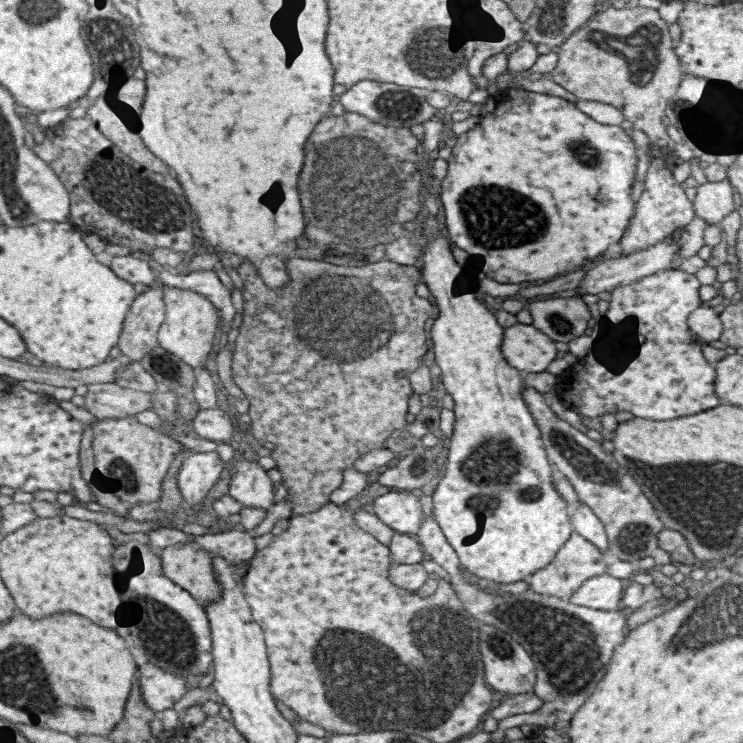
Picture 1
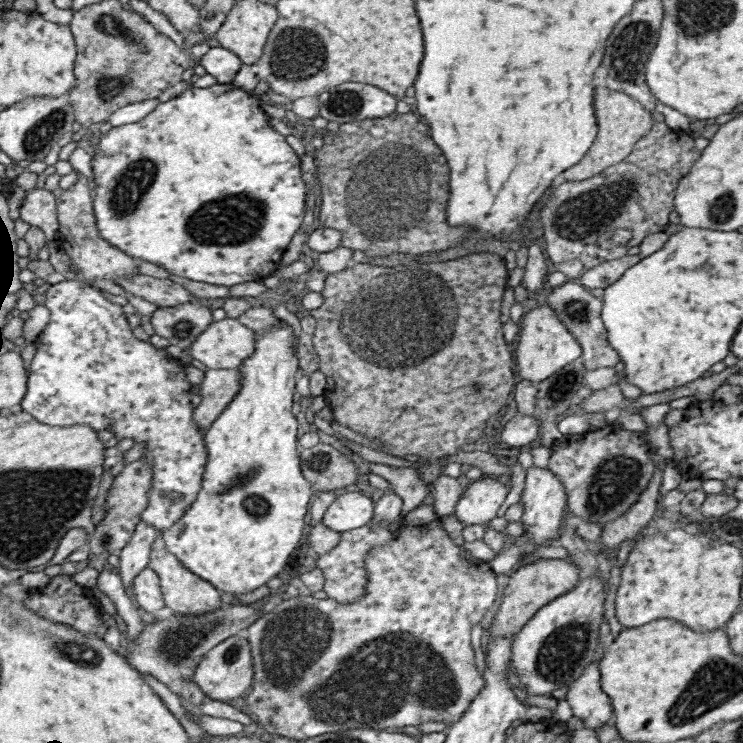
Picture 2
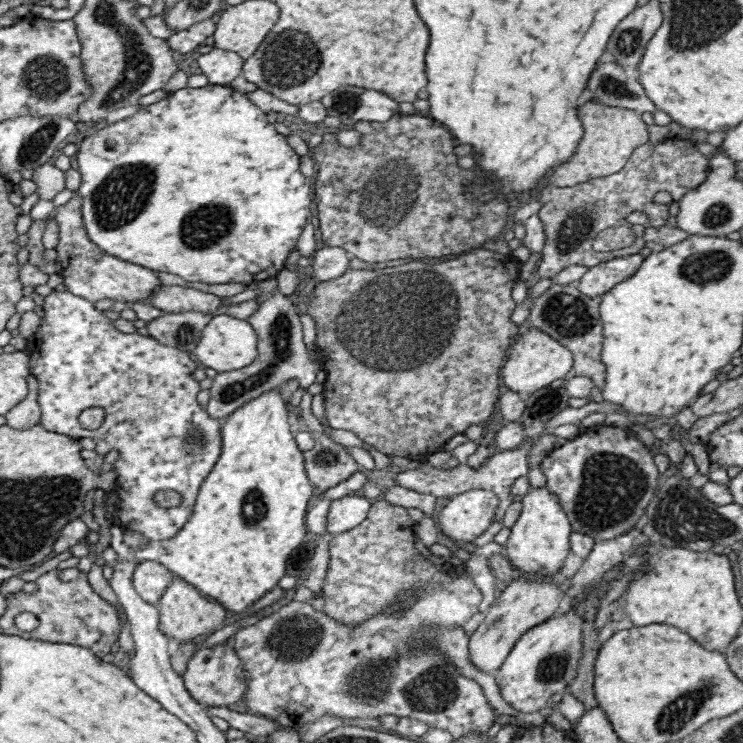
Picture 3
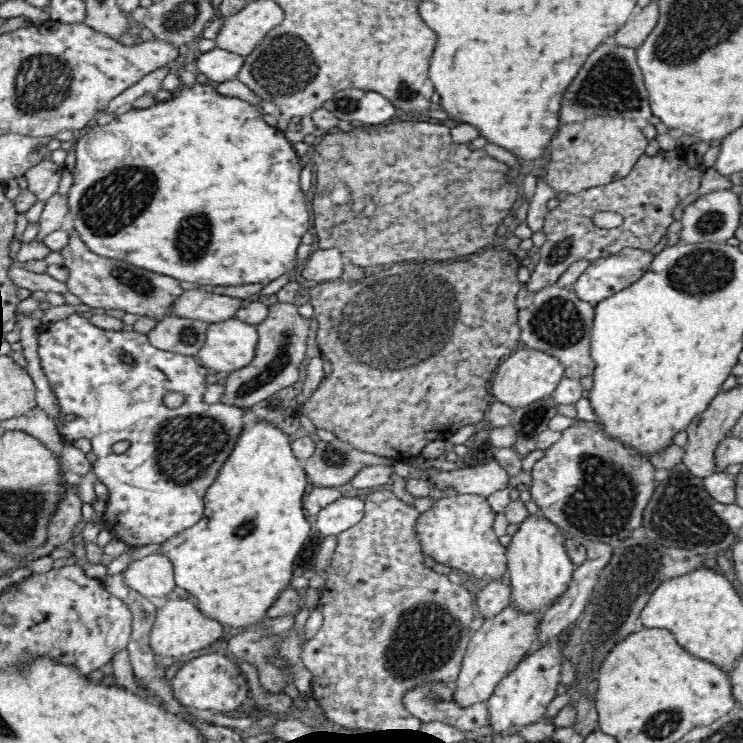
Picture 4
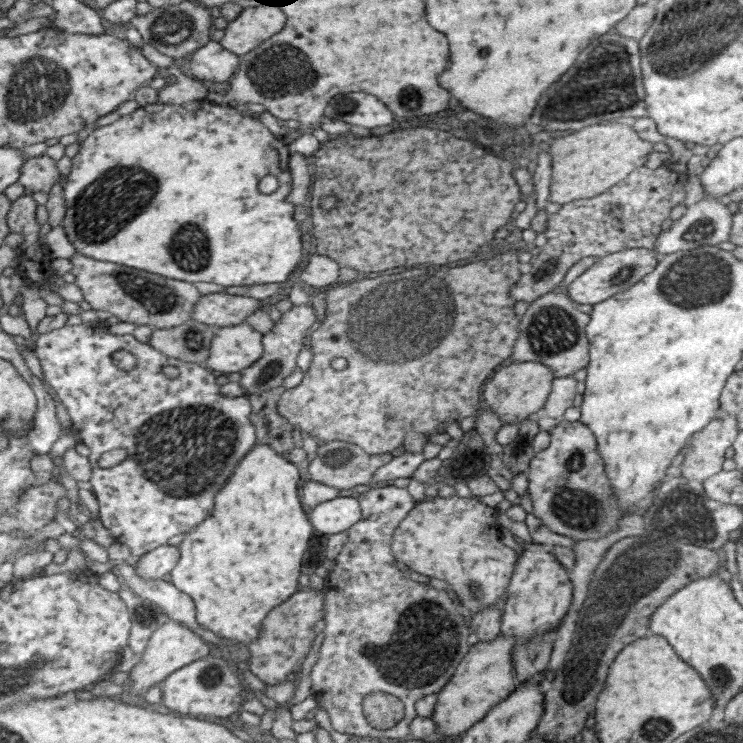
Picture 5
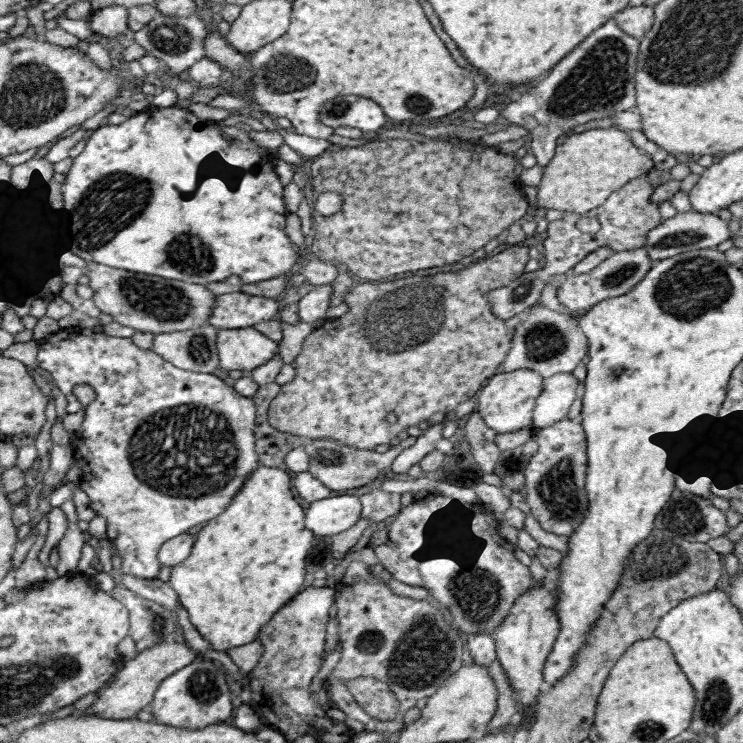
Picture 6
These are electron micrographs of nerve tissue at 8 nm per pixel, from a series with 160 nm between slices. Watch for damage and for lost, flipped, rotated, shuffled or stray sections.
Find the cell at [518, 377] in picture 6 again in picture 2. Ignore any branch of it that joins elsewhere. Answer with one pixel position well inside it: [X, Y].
[545, 346]

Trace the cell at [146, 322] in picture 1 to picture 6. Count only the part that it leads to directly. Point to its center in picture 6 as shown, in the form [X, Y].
[551, 344]

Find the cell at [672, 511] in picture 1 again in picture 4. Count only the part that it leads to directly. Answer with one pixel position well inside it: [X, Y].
[12, 484]

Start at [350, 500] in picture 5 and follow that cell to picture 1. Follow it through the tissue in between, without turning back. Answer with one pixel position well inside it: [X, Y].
[402, 512]

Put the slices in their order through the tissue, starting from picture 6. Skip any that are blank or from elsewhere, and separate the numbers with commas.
6, 5, 4, 3, 2, 1

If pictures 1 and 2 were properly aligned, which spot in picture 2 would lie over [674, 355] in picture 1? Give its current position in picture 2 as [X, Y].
[68, 355]

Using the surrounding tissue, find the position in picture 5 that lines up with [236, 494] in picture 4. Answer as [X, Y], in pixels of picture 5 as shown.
[236, 494]

